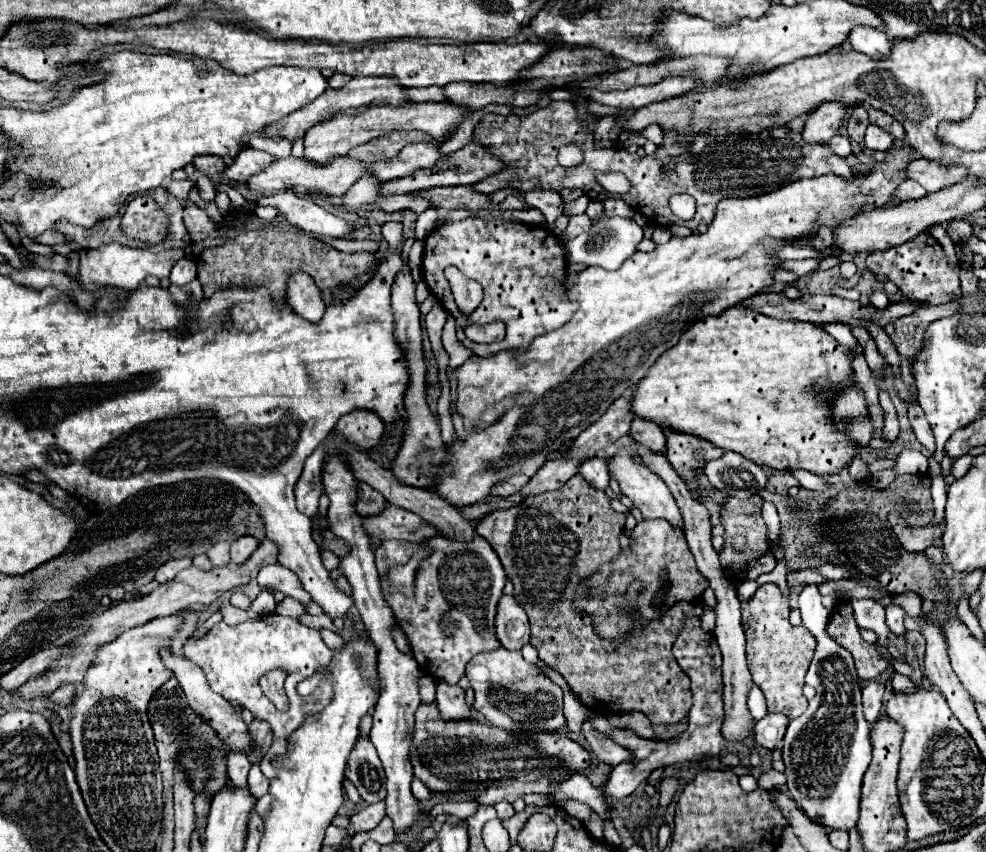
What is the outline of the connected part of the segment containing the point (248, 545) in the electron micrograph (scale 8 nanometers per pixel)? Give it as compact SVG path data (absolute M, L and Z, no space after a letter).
M242 536L238 540L232 542L232 550L230 550L230 560L234 564L244 564L252 552L258 548L258 542L252 536Z

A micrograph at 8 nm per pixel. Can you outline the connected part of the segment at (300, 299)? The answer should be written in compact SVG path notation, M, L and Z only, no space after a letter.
M308 274L290 276L286 302L290 308L294 308L292 310L294 314L298 314L300 318L306 318L312 324L318 324L326 310L322 294Z

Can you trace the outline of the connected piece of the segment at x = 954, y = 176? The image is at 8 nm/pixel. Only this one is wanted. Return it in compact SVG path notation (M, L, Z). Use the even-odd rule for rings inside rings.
M916 158L906 166L906 176L916 180L920 186L924 186L928 192L946 188L950 184L956 184L964 176L964 168L942 168L938 164L928 164L924 158Z

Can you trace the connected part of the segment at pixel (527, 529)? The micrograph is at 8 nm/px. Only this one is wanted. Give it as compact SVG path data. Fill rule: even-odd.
M574 474L558 490L530 496L522 504L512 508L492 510L482 520L478 520L476 534L486 538L500 556L502 566L514 584L514 598L518 600L518 604L522 604L522 608L528 614L532 628L530 644L538 650L540 660L566 678L570 690L576 694L580 702L584 702L588 710L600 716L638 710L644 712L652 724L680 722L690 710L692 696L690 696L690 678L674 660L672 644L678 636L678 628L682 628L682 616L686 616L686 612L702 614L702 608L690 602L676 602L672 608L668 608L664 616L660 616L658 620L648 620L646 624L638 624L642 622L642 618L638 618L636 614L632 618L634 624L630 628L630 636L626 636L620 642L598 636L592 616L576 614L572 606L582 578L594 574L600 562L612 562L622 554L622 548L618 544L618 534L622 534L624 530L624 520L626 516L612 510L610 498L604 492L590 488L580 474Z

